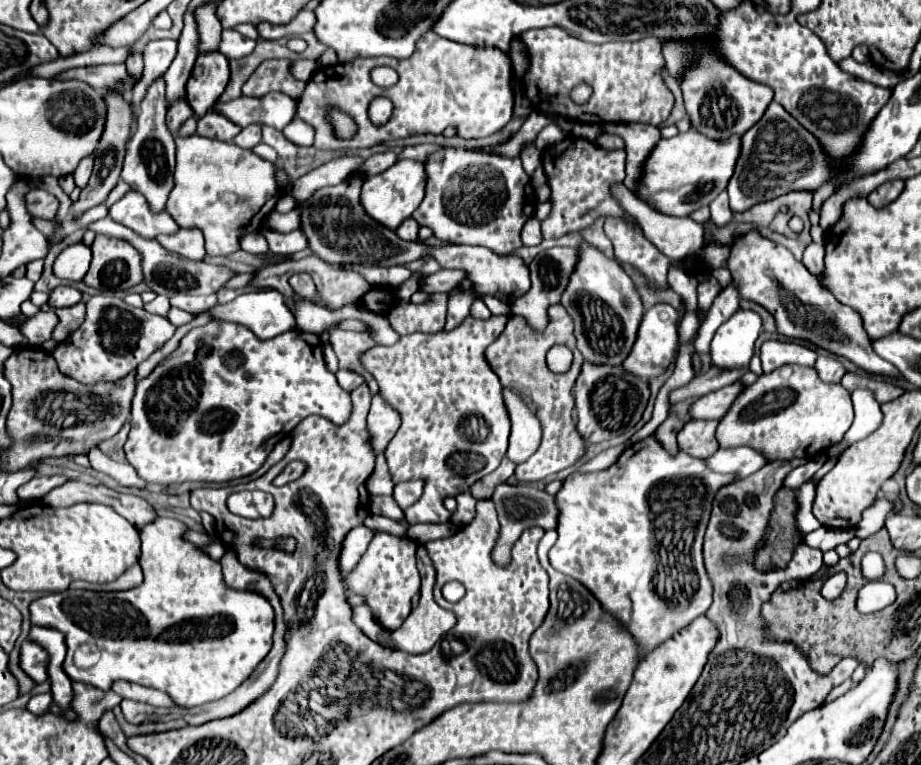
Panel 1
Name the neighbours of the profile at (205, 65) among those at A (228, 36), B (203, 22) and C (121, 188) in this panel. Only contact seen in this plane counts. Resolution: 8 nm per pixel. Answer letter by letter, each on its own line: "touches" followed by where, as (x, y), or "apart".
A: touches (223, 54)
B: touches (208, 51)
C: apart

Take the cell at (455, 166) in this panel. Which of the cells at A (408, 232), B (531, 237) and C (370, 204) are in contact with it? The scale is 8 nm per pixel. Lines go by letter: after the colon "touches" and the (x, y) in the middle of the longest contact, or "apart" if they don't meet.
A: touches (416, 221)
B: touches (522, 229)
C: touches (424, 187)

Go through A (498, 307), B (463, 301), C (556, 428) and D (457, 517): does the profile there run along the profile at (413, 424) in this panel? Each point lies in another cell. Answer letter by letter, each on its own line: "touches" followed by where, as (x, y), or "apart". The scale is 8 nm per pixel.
A: touches (500, 314)
B: touches (456, 326)
C: touches (487, 359)
D: touches (460, 492)

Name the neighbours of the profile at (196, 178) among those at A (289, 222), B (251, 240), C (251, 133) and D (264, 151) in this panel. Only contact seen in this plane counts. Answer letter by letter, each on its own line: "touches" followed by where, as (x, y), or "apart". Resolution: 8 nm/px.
A: touches (267, 216)
B: touches (239, 239)
C: touches (240, 146)
D: touches (264, 158)

